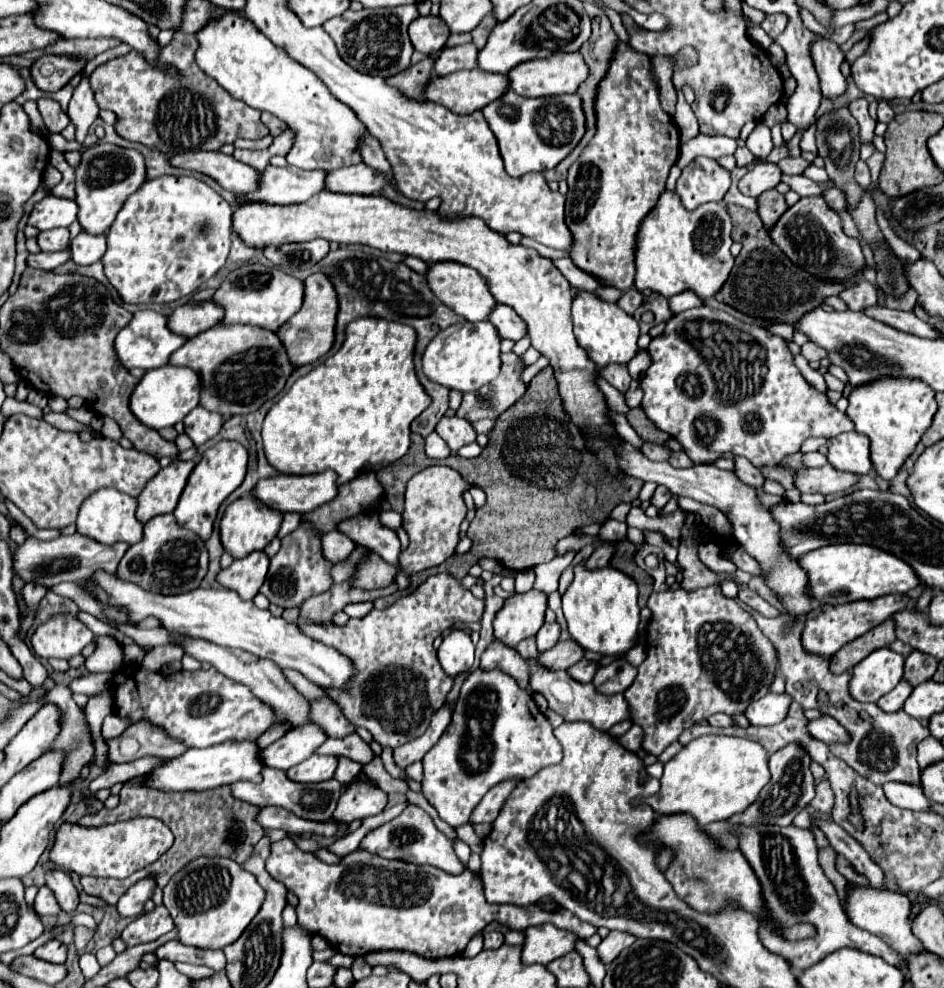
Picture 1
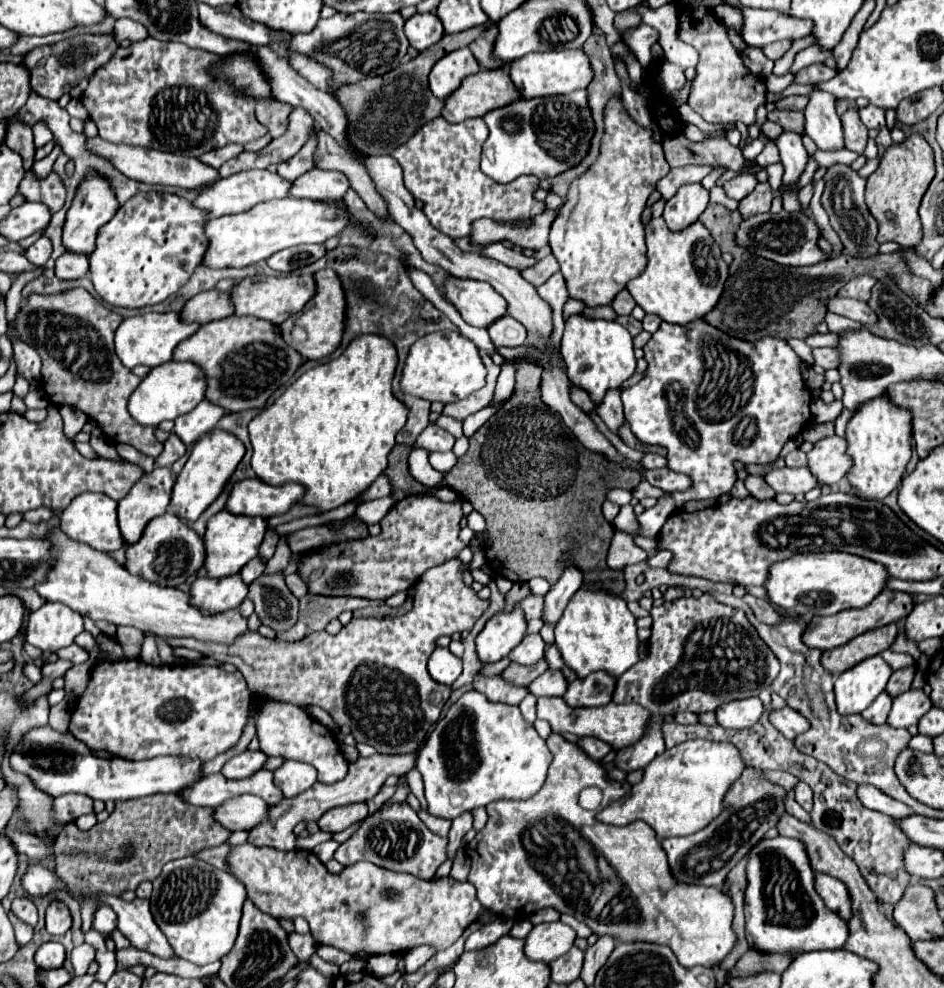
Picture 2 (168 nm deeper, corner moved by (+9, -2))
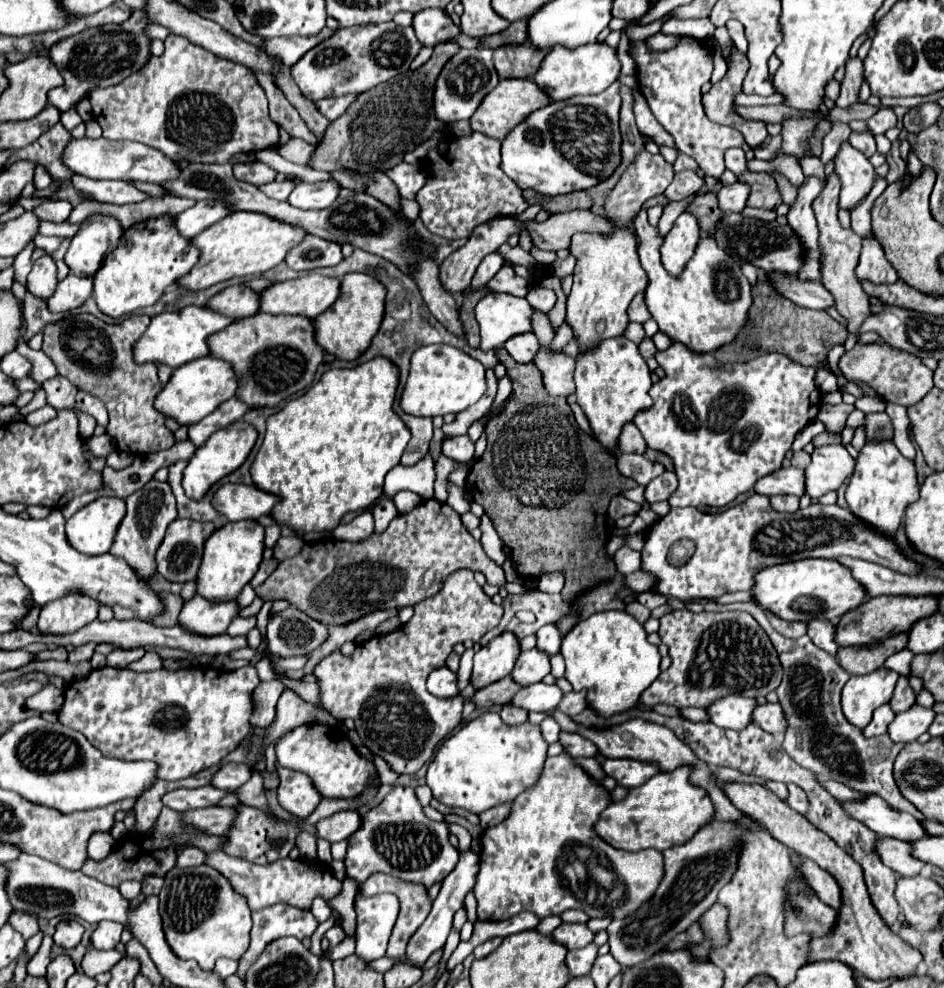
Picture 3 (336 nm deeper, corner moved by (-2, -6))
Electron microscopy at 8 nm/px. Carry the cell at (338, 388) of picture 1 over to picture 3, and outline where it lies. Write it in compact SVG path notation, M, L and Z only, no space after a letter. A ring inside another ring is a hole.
M377 356L365 364L345 370L329 370L303 396L287 402L283 410L267 418L265 440L251 464L251 478L257 488L281 496L271 516L299 532L335 530L341 516L371 506L383 490L385 474L395 468L411 438L405 422L395 414L393 402L399 386L399 368Z

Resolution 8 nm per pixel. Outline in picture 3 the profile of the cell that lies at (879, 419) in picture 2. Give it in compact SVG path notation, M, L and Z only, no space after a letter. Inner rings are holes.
M869 440L855 460L855 470L847 484L845 498L851 512L859 514L859 518L867 520L867 524L879 528L883 534L895 536L905 508L919 498L915 464L897 450L893 440Z

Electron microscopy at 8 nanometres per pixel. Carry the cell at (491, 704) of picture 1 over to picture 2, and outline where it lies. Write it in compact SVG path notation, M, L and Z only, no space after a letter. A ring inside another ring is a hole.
M476 690L466 692L446 714L446 718L438 720L434 730L430 732L426 746L420 750L416 768L422 774L428 812L438 818L454 820L456 816L478 808L488 806L496 800L526 800L534 796L546 780L546 770L550 766L552 754L546 748L546 742L538 736L532 724L528 724L518 706L494 704Z

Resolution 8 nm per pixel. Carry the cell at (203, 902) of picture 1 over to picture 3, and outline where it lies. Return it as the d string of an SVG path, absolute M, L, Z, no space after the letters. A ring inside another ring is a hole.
M211 866L173 868L159 892L163 932L171 950L183 960L195 960L203 970L213 970L217 958L239 960L249 948L251 910L231 882Z

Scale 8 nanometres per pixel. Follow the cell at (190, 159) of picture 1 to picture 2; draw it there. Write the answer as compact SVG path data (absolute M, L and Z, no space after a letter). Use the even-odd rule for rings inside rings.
M100 136L86 138L86 150L108 160L120 174L124 174L130 180L146 182L146 184L162 184L162 186L178 186L178 188L196 188L214 184L218 180L218 172L206 164L202 164L198 158L186 158L176 156L170 152L150 150L150 148L132 148L128 144L112 144L108 140L100 140Z

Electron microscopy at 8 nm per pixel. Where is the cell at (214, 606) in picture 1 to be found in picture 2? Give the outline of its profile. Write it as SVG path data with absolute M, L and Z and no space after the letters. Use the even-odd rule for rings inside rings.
M52 528L46 536L50 540L54 566L44 582L36 586L36 592L48 602L62 602L72 610L92 620L108 620L120 626L134 626L138 630L150 630L156 636L174 638L198 638L212 642L234 642L236 636L248 630L246 618L238 610L226 610L216 616L202 616L198 608L190 606L190 594L176 588L160 588L140 576L132 576L110 554L88 548L86 544L72 542L60 528Z

